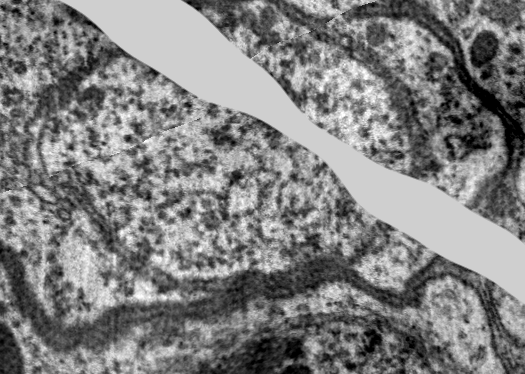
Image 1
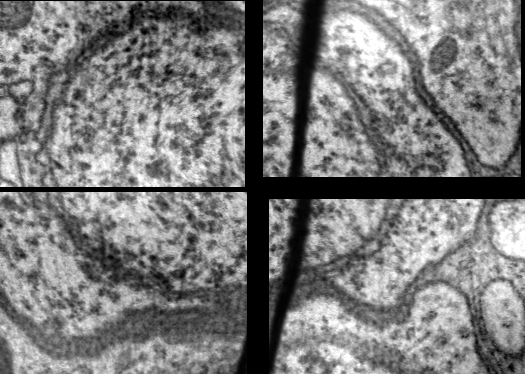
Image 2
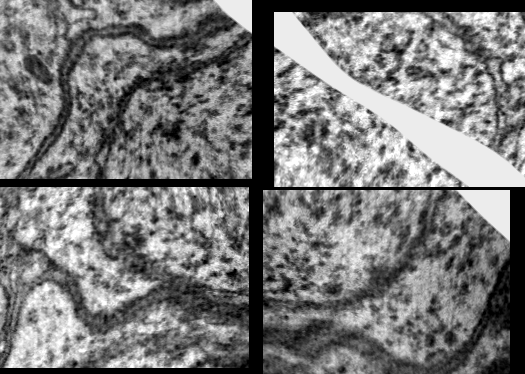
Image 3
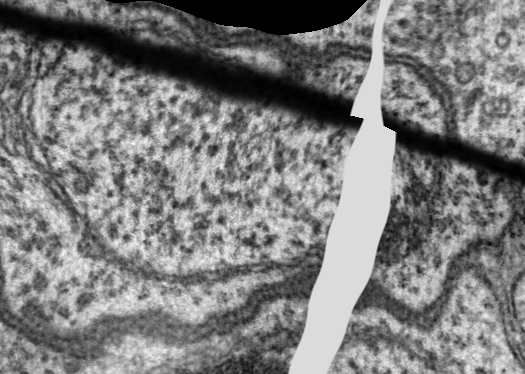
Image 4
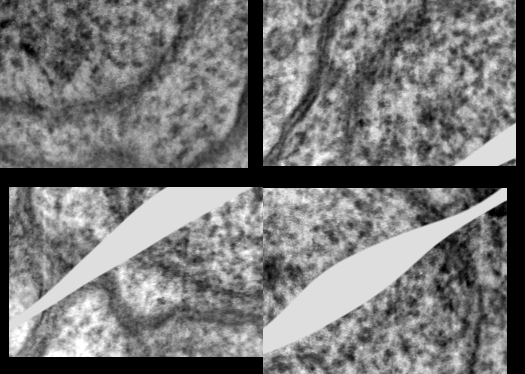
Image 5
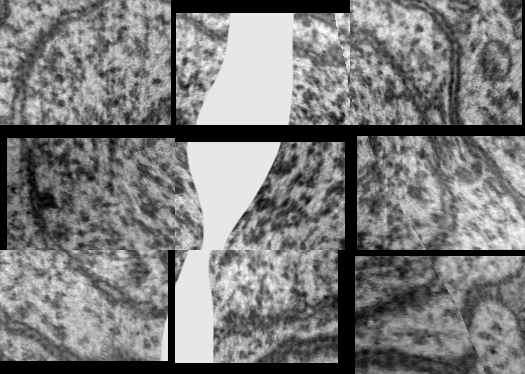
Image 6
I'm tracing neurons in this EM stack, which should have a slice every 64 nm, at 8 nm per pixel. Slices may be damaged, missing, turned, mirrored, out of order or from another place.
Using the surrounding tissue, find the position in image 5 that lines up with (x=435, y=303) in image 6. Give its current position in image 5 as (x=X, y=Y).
(x=147, y=277)

